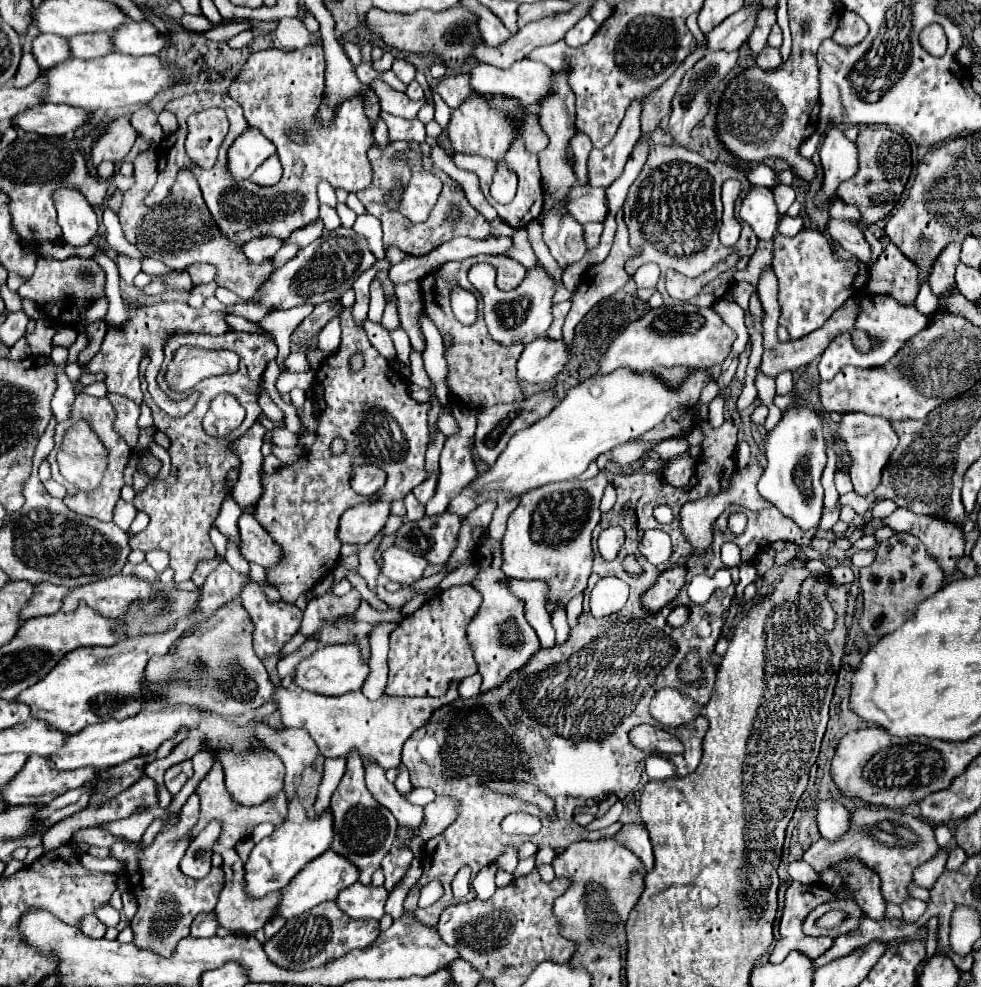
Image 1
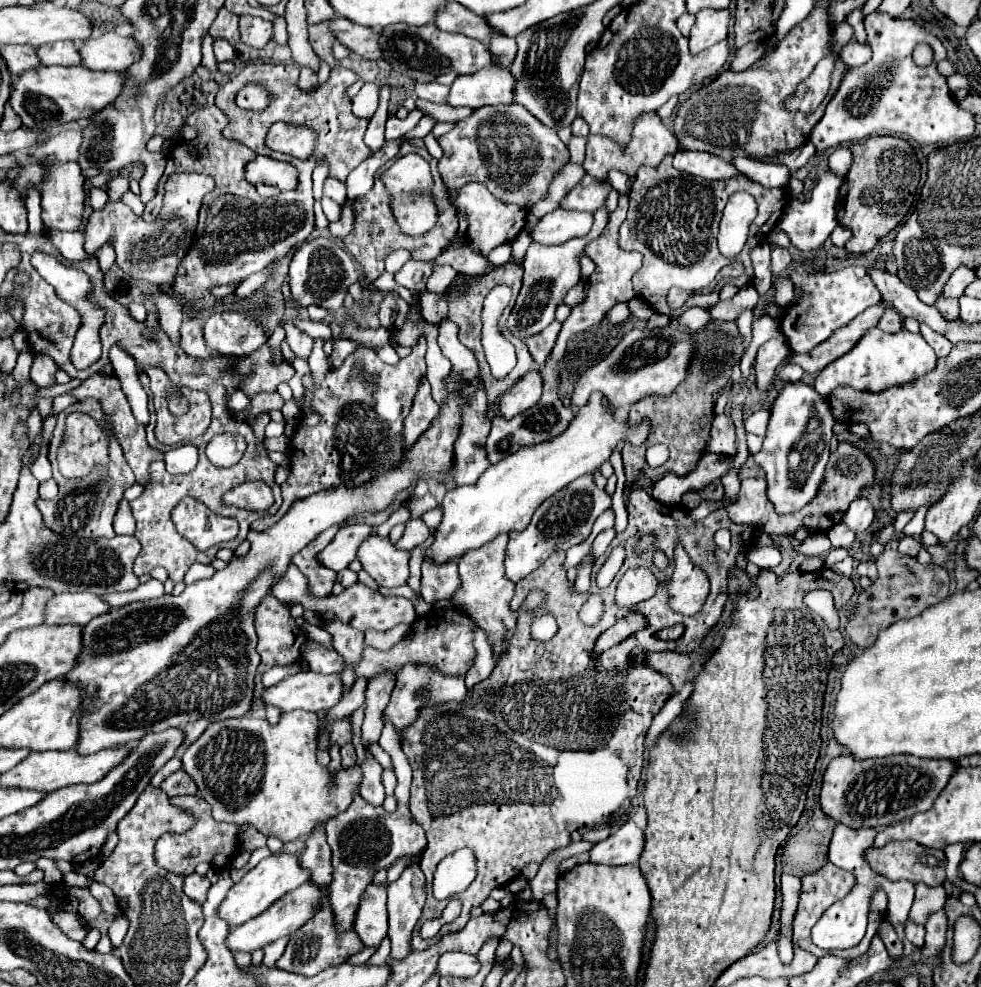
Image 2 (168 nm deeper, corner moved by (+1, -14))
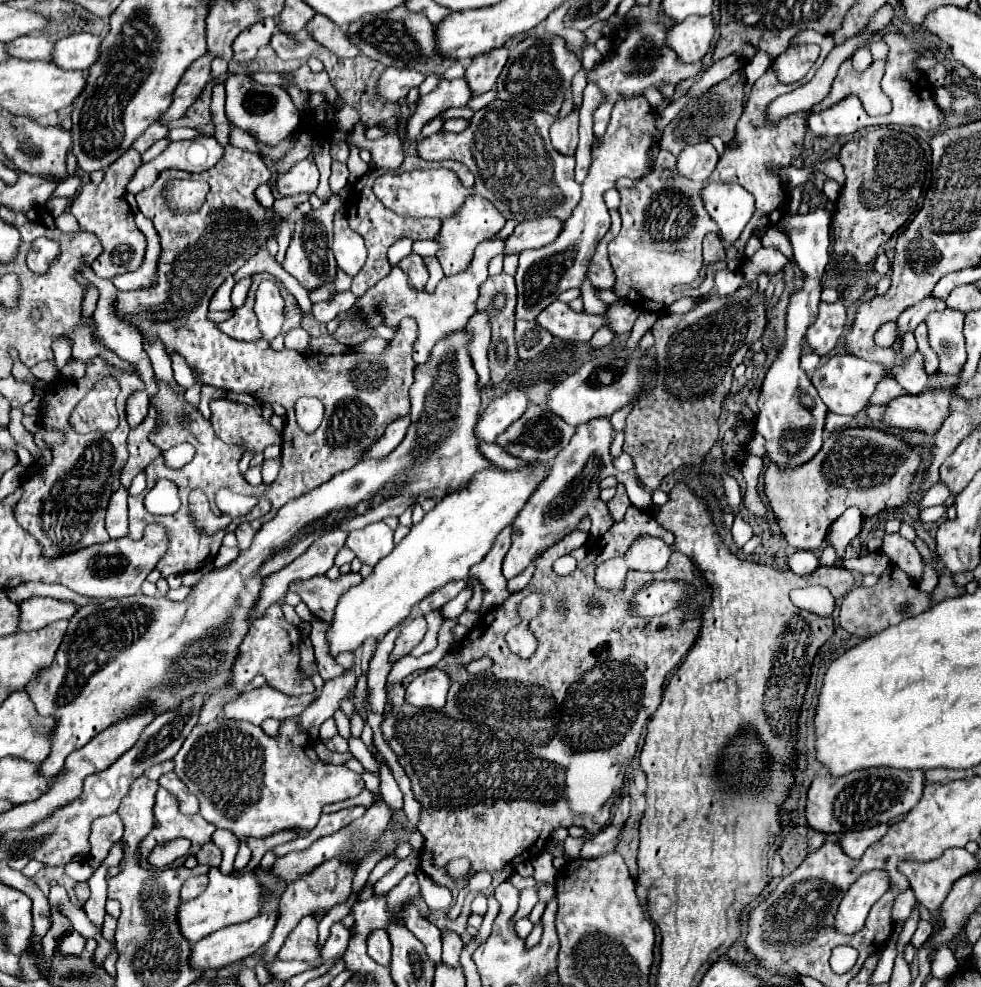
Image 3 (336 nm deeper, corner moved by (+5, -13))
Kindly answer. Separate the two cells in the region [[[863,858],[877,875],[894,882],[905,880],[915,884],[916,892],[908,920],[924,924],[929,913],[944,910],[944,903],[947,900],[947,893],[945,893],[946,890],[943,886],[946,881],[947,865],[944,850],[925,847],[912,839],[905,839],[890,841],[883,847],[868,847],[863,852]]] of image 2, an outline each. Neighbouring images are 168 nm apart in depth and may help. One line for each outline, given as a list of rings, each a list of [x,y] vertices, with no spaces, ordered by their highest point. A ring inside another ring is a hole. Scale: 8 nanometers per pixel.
[[[912,839],[896,840],[886,843],[883,847],[868,847],[863,852],[863,858],[877,875],[890,881],[911,881],[911,883],[926,883],[937,886],[946,881],[947,858],[942,849],[925,847]]]
[[[922,882],[916,883],[915,890],[914,902],[908,920],[924,924],[929,913],[944,910],[947,893],[945,893],[943,884],[932,886]]]

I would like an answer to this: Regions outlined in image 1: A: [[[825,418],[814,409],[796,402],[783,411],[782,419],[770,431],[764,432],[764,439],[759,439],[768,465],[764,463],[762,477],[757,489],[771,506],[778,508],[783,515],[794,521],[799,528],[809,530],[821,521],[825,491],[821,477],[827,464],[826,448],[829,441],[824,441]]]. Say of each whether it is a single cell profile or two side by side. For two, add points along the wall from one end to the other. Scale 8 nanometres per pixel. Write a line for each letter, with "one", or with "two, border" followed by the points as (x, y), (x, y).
A: one

